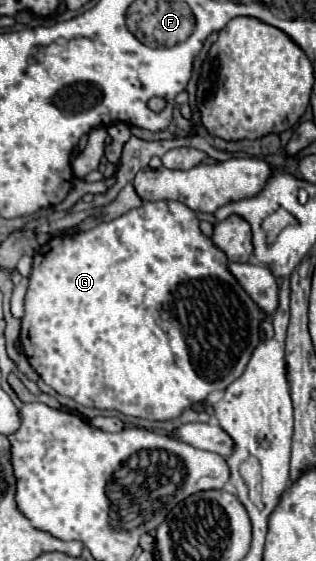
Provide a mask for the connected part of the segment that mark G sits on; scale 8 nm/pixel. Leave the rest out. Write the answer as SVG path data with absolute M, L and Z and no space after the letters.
M152 201L128 211L118 219L104 221L90 231L52 237L50 243L46 245L48 251L34 255L34 265L28 277L28 289L24 297L20 343L30 365L36 369L36 373L46 385L50 385L58 395L70 397L84 407L118 411L122 415L140 417L148 421L168 421L180 417L184 409L202 403L212 391L226 389L232 381L236 381L244 373L256 345L260 343L260 323L266 313L258 309L258 305L254 305L252 297L230 273L226 255L212 243L210 237L206 237L200 231L198 225L200 221L196 213L192 209L186 209L186 205L178 201Z

